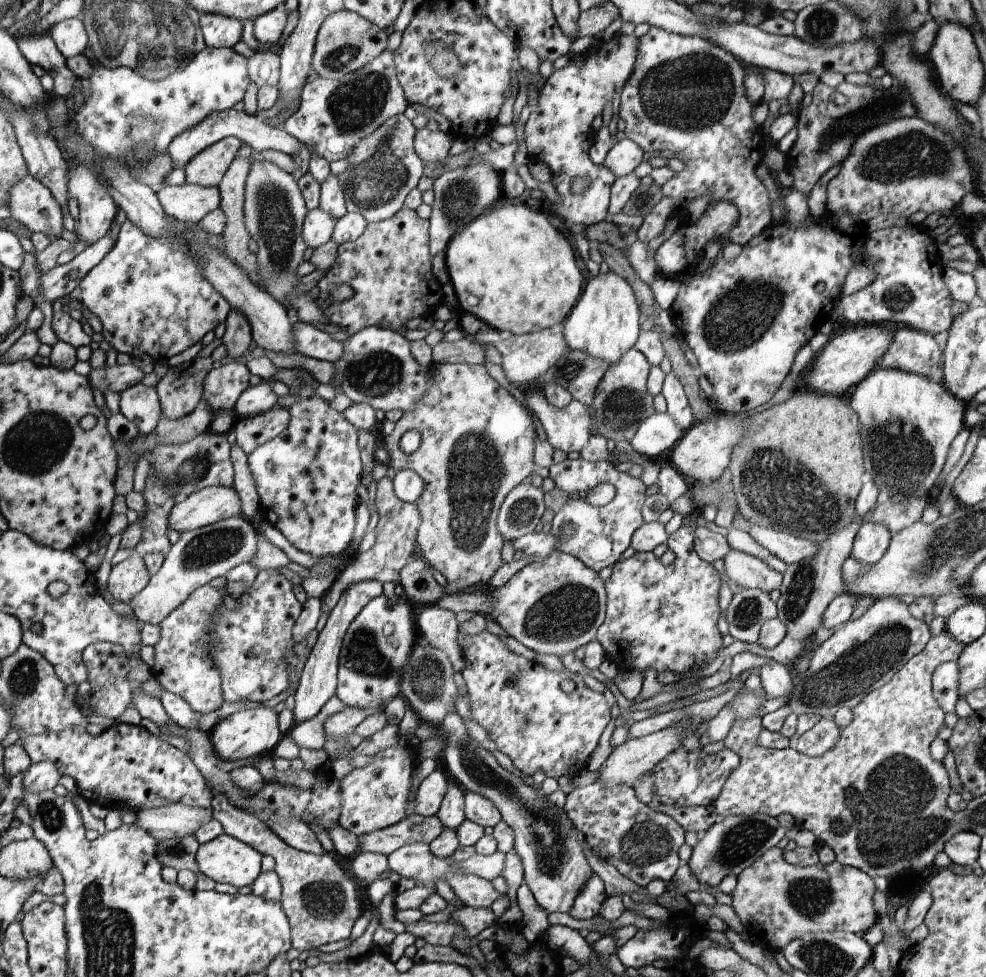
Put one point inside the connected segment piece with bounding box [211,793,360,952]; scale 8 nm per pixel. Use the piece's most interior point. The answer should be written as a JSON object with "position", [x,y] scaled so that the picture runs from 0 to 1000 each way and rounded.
{"position":[326,923]}

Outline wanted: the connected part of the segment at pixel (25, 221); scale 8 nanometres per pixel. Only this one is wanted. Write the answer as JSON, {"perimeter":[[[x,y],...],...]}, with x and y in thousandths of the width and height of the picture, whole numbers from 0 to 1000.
{"perimeter":[[[30,178],[11,193],[6,211],[12,218],[11,223],[32,238],[44,238],[50,248],[62,243],[61,209],[52,194]]]}

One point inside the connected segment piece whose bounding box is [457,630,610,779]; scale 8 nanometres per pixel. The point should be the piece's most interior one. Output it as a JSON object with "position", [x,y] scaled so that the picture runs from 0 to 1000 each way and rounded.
{"position":[526,720]}

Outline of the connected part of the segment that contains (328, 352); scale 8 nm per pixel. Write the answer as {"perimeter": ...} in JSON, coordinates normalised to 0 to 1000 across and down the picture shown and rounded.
{"perimeter":[[[302,329],[297,332],[296,341],[300,361],[337,372],[349,365],[348,350],[343,350],[338,342],[323,338],[316,331]]]}

